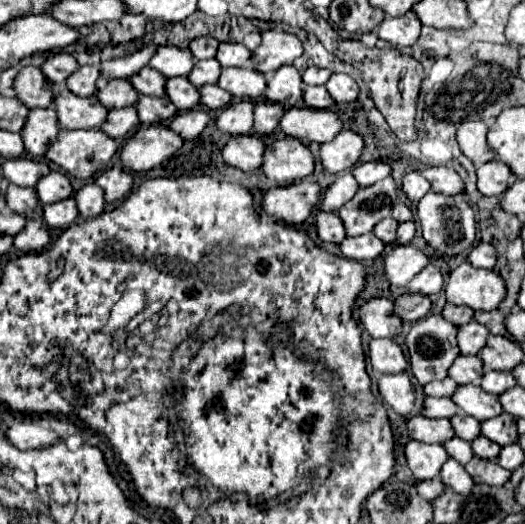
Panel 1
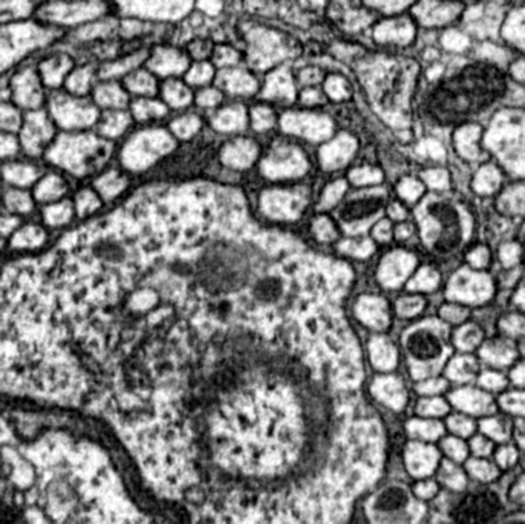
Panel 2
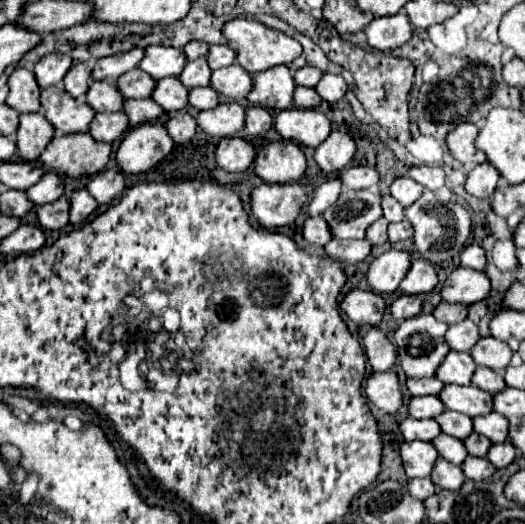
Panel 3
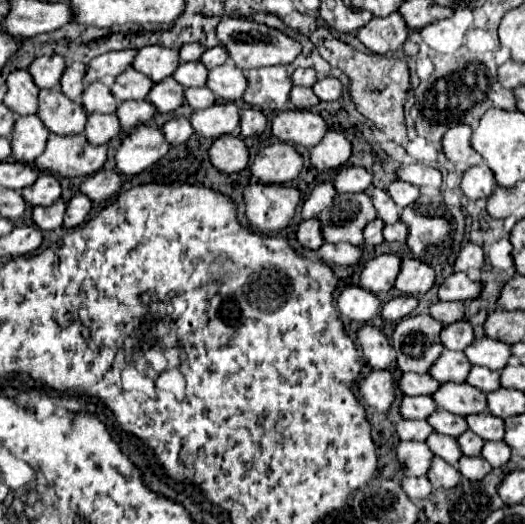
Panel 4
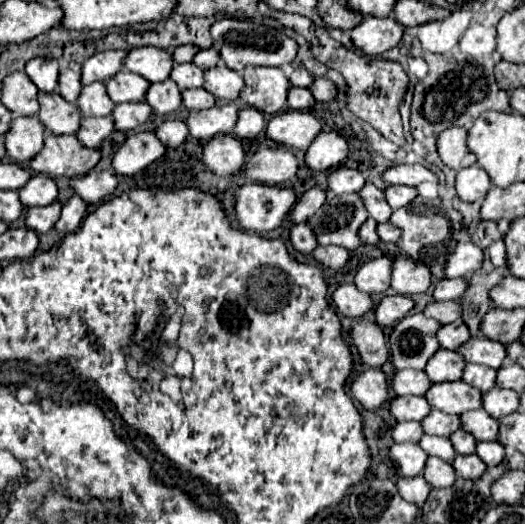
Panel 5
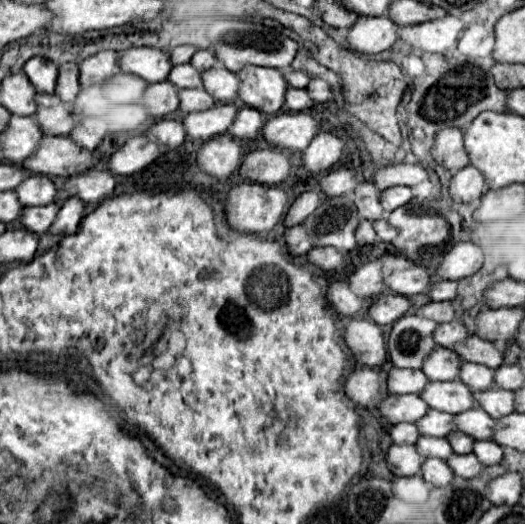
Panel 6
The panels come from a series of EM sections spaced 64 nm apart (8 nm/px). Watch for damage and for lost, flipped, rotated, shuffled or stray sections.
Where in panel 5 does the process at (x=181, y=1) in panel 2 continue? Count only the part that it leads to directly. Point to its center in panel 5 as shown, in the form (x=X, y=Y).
(x=101, y=5)

